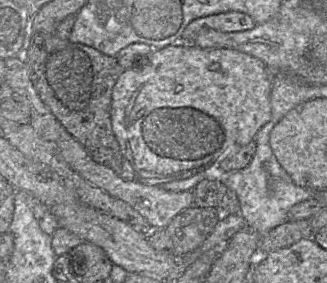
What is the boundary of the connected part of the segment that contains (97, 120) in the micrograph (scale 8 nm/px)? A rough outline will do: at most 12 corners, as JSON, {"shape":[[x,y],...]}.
{"shape":[[35,33],[41,99],[93,160],[123,155],[111,120],[116,57]]}

